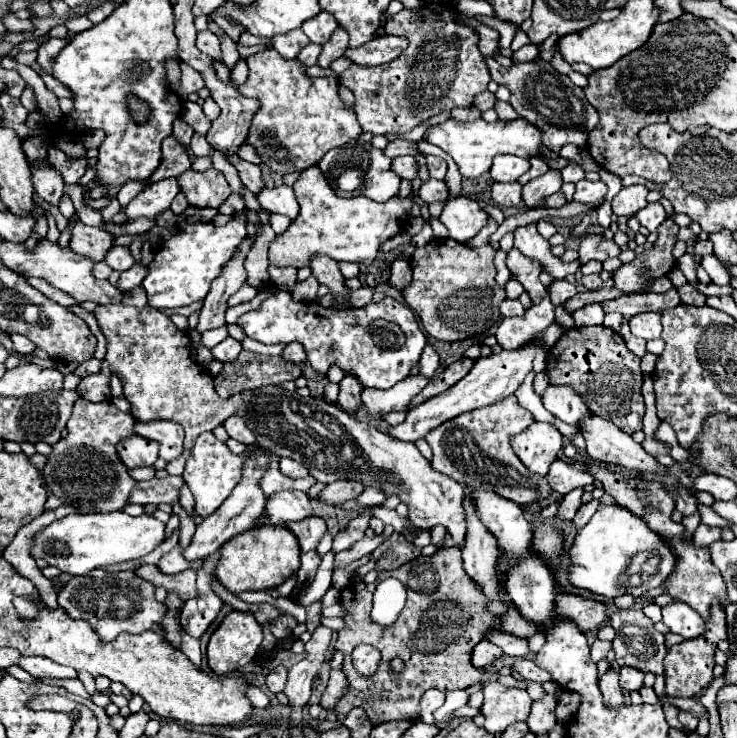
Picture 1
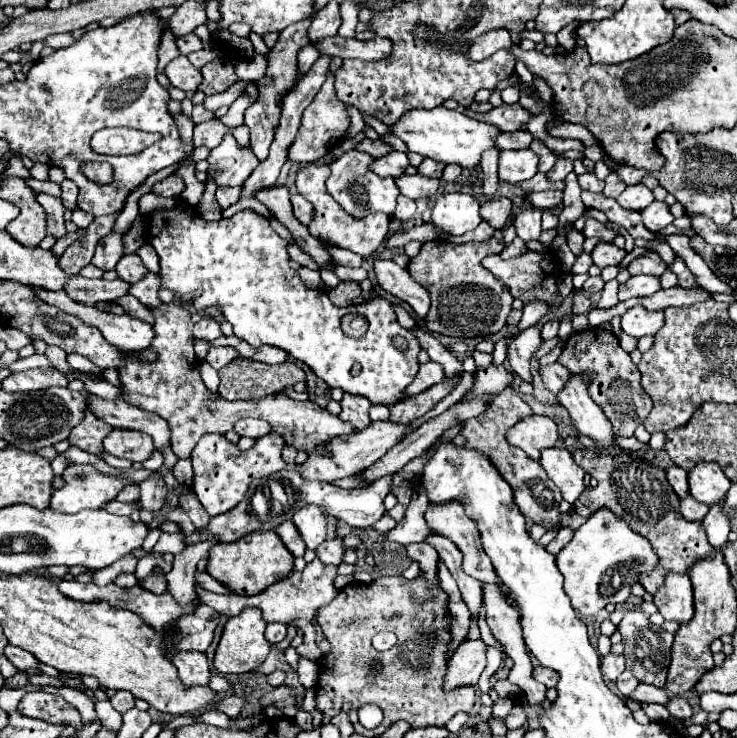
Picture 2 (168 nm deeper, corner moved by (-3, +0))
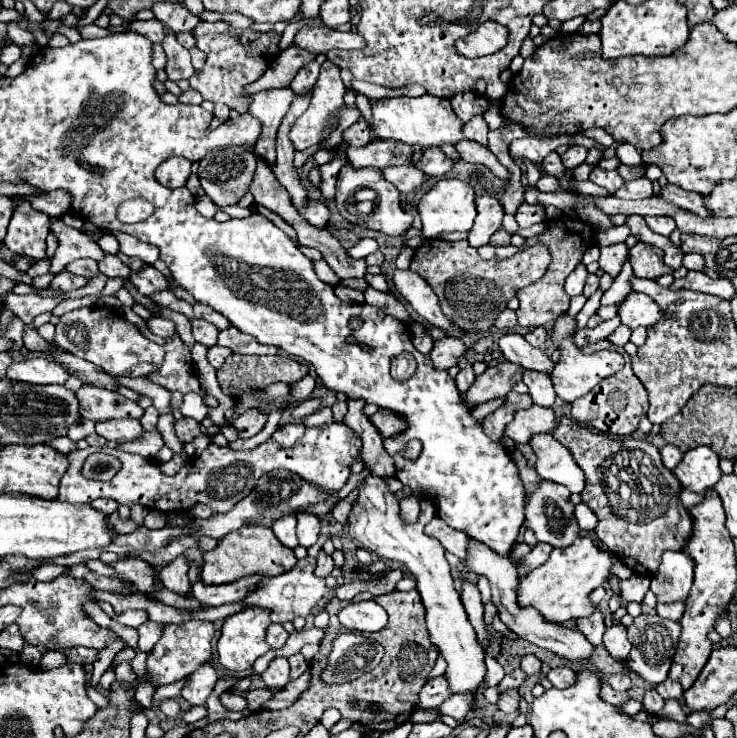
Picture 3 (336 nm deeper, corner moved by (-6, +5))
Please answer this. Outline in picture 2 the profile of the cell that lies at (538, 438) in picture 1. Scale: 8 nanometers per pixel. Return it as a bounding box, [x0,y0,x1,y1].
[506,415,558,459]

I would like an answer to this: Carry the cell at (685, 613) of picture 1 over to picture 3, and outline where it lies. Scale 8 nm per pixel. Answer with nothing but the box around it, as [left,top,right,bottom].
[651,552,693,602]

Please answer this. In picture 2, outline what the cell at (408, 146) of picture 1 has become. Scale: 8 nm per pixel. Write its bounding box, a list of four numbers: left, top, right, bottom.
[354,139,392,157]

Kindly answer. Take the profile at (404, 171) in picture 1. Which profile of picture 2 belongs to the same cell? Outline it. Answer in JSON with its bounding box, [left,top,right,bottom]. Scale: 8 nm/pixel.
[370,151,410,177]

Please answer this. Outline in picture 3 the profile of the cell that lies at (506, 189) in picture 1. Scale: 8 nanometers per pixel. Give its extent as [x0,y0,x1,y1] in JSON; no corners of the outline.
[467,194,505,248]

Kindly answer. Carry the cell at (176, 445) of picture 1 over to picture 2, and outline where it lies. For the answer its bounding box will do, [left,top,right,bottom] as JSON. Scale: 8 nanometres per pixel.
[86,393,170,449]

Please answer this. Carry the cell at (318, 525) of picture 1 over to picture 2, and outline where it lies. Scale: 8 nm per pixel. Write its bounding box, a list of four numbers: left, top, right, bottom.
[274,521,306,557]

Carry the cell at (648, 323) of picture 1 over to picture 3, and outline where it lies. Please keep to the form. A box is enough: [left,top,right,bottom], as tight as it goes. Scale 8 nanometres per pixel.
[619,292,663,330]

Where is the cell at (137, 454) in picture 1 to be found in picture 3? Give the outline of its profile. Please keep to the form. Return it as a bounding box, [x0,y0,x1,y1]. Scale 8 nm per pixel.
[97,420,145,444]

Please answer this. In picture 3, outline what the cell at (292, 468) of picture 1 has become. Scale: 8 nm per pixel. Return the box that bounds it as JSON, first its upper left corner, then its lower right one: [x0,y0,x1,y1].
[273,422,305,448]

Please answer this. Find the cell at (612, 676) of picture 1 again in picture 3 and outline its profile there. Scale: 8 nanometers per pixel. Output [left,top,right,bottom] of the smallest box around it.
[603,624,631,662]

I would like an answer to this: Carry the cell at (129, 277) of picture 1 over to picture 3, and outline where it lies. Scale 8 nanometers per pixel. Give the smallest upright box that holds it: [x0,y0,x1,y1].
[49,270,89,292]

